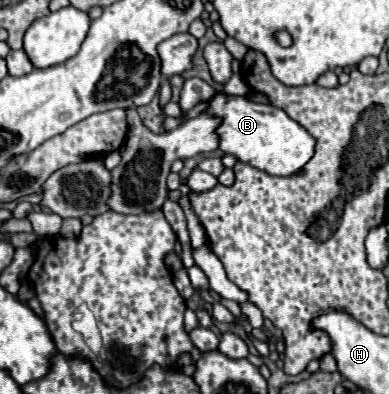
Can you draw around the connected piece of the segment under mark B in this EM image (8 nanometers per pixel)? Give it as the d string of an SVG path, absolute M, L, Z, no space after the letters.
M216 91L206 103L208 107L204 113L212 113L212 117L222 119L220 129L216 129L220 137L220 151L234 155L242 163L270 175L294 175L314 155L316 141L310 133L274 105L260 105L246 97L226 95L224 91Z

